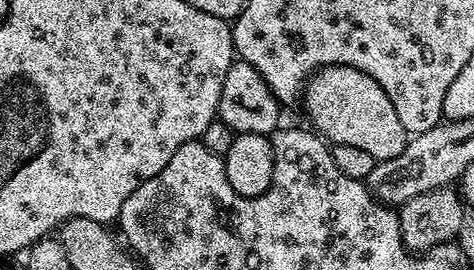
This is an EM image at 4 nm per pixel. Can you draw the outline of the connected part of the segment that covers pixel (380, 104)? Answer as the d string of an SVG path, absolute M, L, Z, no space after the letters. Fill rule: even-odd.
M334 64L320 68L307 81L301 96L302 104L311 119L310 127L331 144L369 150L377 162L397 158L397 154L405 150L409 134L405 126L401 126L401 118L397 118L397 110L393 110L389 94L377 86L373 77L353 66Z

